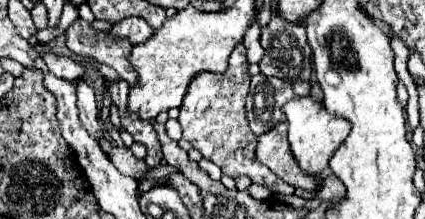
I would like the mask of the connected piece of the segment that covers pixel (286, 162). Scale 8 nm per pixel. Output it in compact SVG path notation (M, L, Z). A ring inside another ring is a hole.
M287 123L275 125L271 131L263 133L257 143L257 159L267 165L277 177L293 187L303 187L307 191L315 191L319 181L311 175L305 175L295 163L289 143L287 143Z

